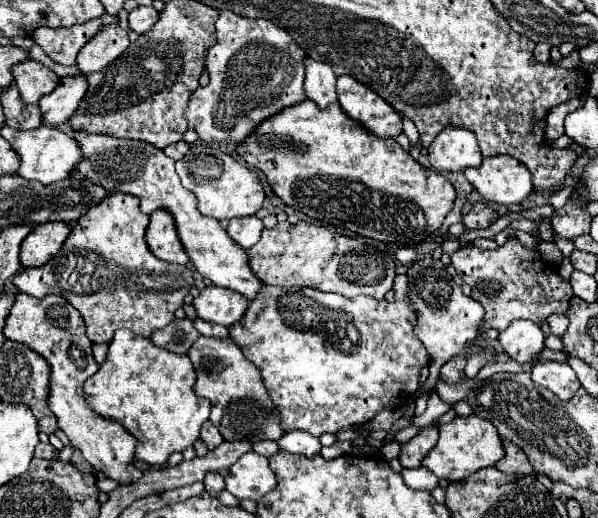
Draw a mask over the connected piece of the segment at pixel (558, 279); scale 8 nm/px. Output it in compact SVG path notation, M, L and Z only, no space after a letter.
M508 238L506 244L498 246L496 250L480 250L472 244L462 246L460 250L456 250L452 254L452 264L456 266L456 272L464 278L464 282L472 288L472 298L478 300L484 308L482 332L486 332L490 328L498 331L506 330L510 326L510 322L518 320L518 318L528 318L536 324L542 324L550 314L556 314L556 312L566 314L566 310L570 308L570 298L574 296L570 282L558 274L558 268L544 262L538 248L528 248L528 246L520 244L518 238Z

